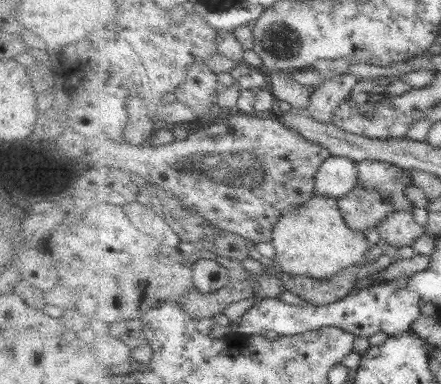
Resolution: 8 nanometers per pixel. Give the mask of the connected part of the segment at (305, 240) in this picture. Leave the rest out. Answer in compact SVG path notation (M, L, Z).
M316 194L313 200L285 212L274 234L276 271L289 272L305 278L324 279L365 262L365 254L373 244L364 232L353 230L339 204L339 198Z

